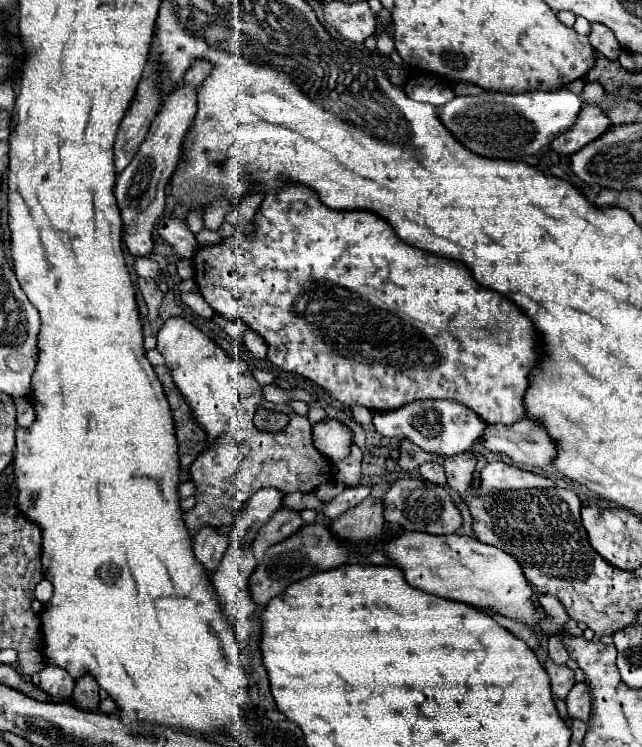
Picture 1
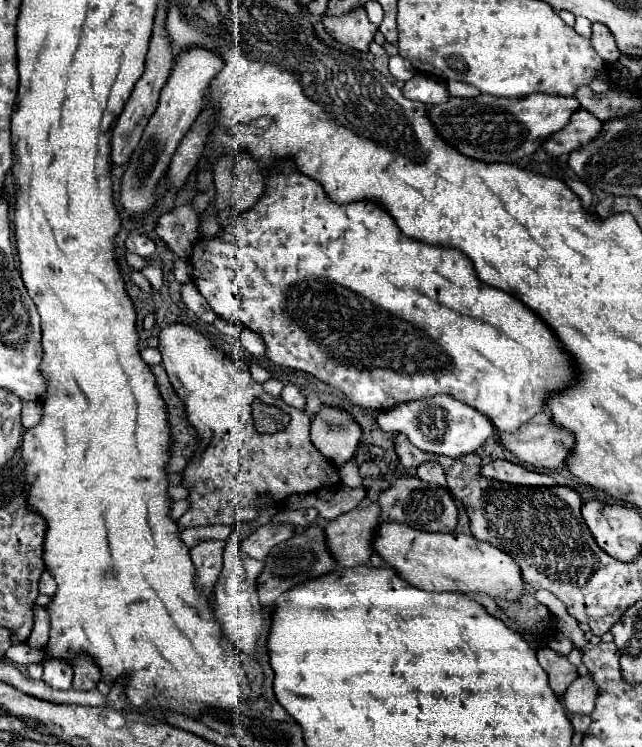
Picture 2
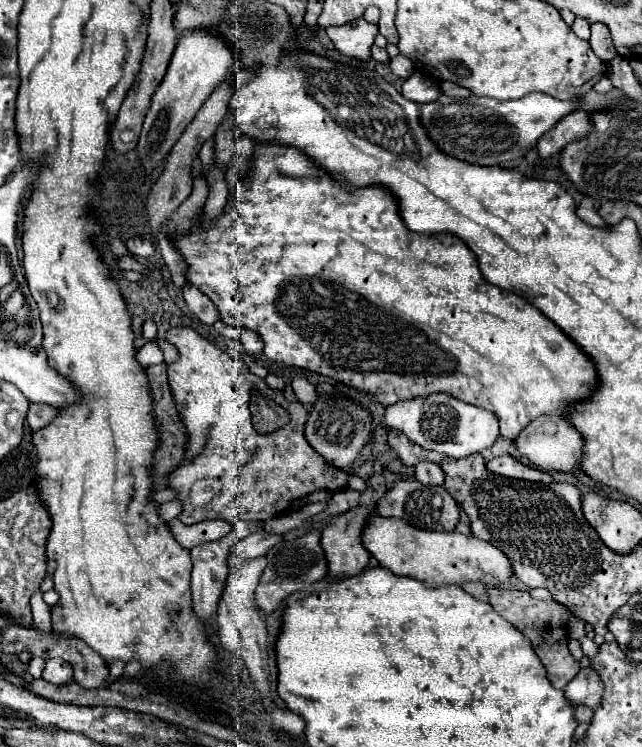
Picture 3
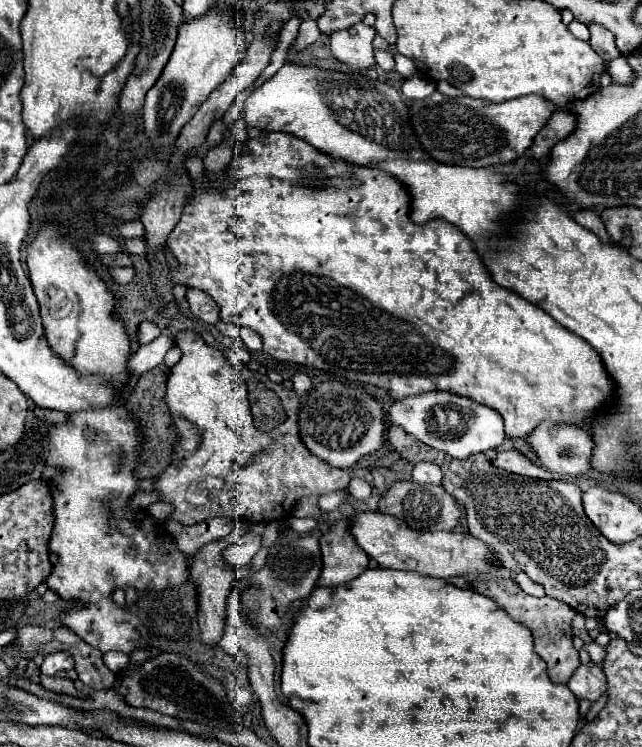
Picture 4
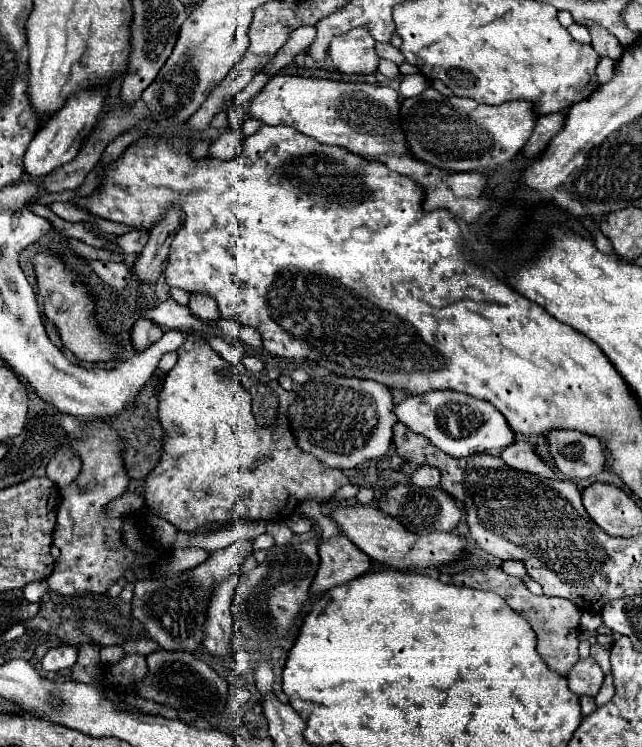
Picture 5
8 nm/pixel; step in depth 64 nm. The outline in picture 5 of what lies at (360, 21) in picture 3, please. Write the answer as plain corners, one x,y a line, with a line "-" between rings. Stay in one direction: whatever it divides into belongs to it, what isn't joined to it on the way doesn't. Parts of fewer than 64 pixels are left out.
354,28
346,34
334,36
328,50
334,66
346,74
372,74
378,68
378,54
374,52
374,40
368,28

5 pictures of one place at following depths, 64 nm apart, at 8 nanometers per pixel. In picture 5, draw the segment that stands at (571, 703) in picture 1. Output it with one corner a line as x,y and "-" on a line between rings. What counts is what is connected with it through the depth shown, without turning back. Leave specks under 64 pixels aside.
594,658
580,660
570,672
568,672
568,688
578,696
596,696
600,686
604,682
602,668
594,662

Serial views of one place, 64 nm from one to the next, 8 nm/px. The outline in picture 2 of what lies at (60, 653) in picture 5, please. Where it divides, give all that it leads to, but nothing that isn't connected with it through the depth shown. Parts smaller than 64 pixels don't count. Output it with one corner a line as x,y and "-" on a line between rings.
44,660
44,676
42,680
56,688
56,690
68,690
72,686
72,668
64,666
64,662
56,662
56,660

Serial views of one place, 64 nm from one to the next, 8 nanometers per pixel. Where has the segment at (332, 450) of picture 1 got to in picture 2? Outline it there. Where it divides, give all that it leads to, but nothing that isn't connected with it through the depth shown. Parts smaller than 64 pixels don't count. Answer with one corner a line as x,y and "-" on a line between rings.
322,406
320,414
312,420
312,444
334,466
340,466
354,456
360,436
360,426
338,408

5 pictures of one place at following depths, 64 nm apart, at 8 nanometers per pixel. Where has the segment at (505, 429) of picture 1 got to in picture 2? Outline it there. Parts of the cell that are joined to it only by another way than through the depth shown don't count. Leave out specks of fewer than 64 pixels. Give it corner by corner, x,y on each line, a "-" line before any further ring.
540,412
536,416
532,416
524,426
520,426
514,434
512,432
500,432
500,430
494,430
494,436
498,440
498,444
512,452
518,460
522,460
524,464
528,464
530,468
536,468
536,470
544,470
544,468
550,468
550,470
558,470
558,468
564,468
564,458
566,454
570,452
572,448
572,434
568,434
568,430
562,430
552,422
550,414
548,412

